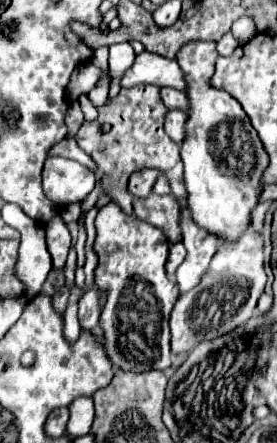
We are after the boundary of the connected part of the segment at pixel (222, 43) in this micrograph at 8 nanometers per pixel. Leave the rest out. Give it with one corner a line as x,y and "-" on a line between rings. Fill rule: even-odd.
226,33
226,35
218,41
218,53
220,53
220,55
230,55
236,47
238,47
238,41
232,37
232,33

